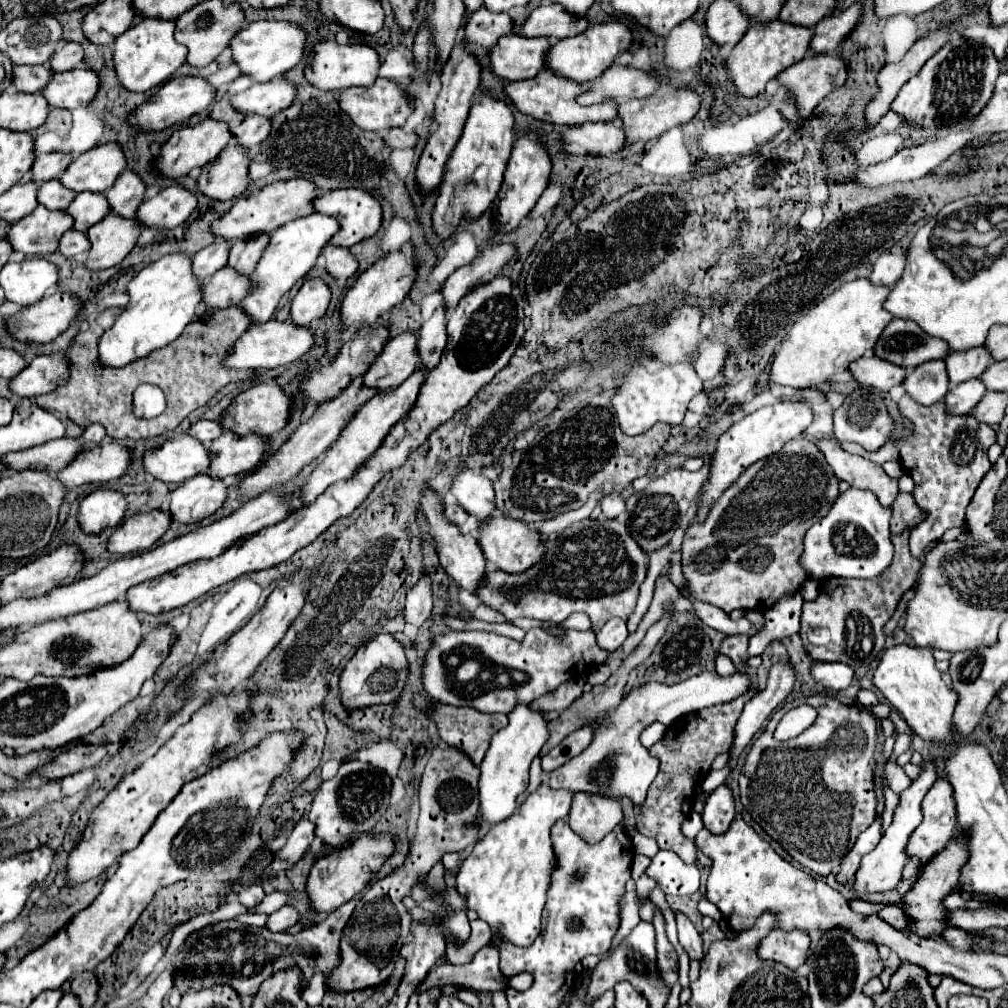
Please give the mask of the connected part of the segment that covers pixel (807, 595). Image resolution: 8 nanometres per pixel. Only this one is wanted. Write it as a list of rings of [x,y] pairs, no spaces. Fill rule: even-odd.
[[[807,579],[807,581],[801,585],[799,591],[801,591],[801,595],[803,595],[805,601],[811,601],[811,599],[815,599],[815,597],[819,595],[819,585],[817,585],[815,579]]]

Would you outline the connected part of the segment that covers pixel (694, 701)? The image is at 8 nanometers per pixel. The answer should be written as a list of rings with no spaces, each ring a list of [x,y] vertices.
[[[703,671],[675,685],[645,683],[641,687],[633,687],[623,697],[619,707],[607,711],[607,715],[593,725],[595,735],[585,753],[569,759],[565,765],[549,773],[549,785],[553,789],[569,789],[573,793],[583,791],[591,795],[611,797],[617,801],[629,799],[633,807],[641,807],[647,789],[659,771],[659,761],[651,757],[639,741],[641,731],[659,719],[663,719],[665,725],[671,725],[675,719],[689,715],[691,711],[729,703],[741,697],[749,689],[749,683],[751,679],[747,673],[733,673],[729,677],[721,677],[715,671]]]

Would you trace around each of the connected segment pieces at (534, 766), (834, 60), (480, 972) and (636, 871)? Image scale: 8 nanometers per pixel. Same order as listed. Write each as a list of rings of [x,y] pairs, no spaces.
[[[535,757],[533,759],[533,763],[531,763],[531,769],[529,769],[529,775],[531,775],[531,785],[529,785],[529,789],[527,789],[527,793],[523,793],[521,797],[519,797],[519,803],[523,803],[525,801],[525,797],[529,795],[529,791],[535,791],[539,785],[541,785],[541,777],[543,777],[543,771],[541,771],[541,765],[539,765],[539,757]]]
[[[807,55],[803,61],[787,67],[785,71],[781,71],[777,75],[779,85],[791,95],[795,107],[797,107],[797,115],[799,119],[807,119],[813,109],[819,105],[821,99],[825,99],[831,91],[835,91],[837,87],[841,87],[847,79],[847,65],[841,57],[837,55]]]
[[[485,945],[481,947],[473,961],[467,965],[451,965],[441,963],[435,965],[427,977],[419,983],[417,993],[429,991],[437,985],[463,985],[475,991],[505,991],[505,977],[499,971],[499,947]]]
[[[635,854],[632,867],[631,877],[636,881],[644,873],[643,871],[649,866],[651,859],[641,854]]]

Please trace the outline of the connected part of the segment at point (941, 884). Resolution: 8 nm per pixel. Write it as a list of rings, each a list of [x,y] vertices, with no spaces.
[[[955,831],[951,843],[939,855],[935,855],[935,859],[931,859],[931,863],[927,863],[927,867],[923,867],[917,885],[903,899],[903,903],[907,905],[905,911],[909,915],[913,915],[913,921],[915,921],[911,927],[913,933],[929,937],[931,933],[939,935],[945,929],[943,923],[939,923],[939,915],[943,915],[943,911],[945,911],[941,905],[941,899],[945,899],[945,895],[951,893],[955,879],[959,879],[959,867],[963,867],[963,859],[967,859],[967,851],[963,851],[963,843],[959,843],[959,833]]]

